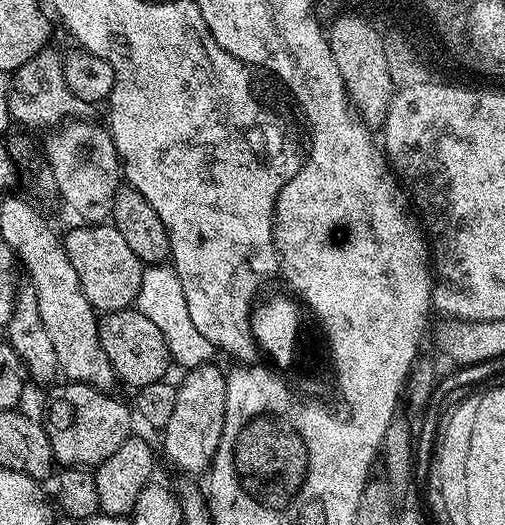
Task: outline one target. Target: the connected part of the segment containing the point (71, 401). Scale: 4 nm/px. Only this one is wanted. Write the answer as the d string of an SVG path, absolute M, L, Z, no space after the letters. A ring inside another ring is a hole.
M61 382L57 386L49 400L49 409L43 415L54 461L61 466L89 468L111 458L134 431L135 416L130 405L128 408L123 401L109 396L113 394L89 384Z

